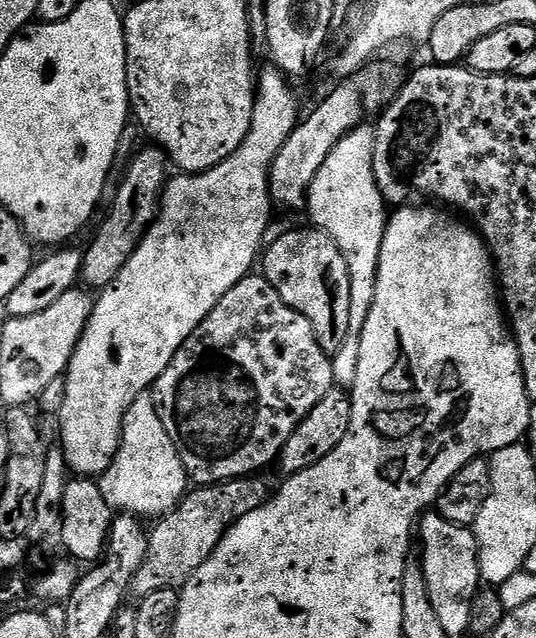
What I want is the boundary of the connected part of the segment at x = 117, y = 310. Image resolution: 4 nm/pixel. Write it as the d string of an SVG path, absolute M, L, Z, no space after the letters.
M276 67L259 74L252 130L246 139L242 139L238 151L201 173L173 176L164 186L156 222L148 228L148 234L134 255L130 255L126 267L118 271L106 288L99 290L86 331L68 364L64 377L66 403L62 403L58 414L58 445L63 449L65 463L73 474L84 479L96 479L108 470L120 446L122 423L130 403L134 403L138 395L151 390L162 371L170 367L174 355L178 355L182 343L186 343L202 319L214 311L218 299L222 299L234 283L253 272L252 264L255 261L257 264L266 245L264 236L268 233L274 208L272 193L268 190L268 171L278 151L282 151L282 143L290 139L302 120L300 101L288 84L289 78Z

